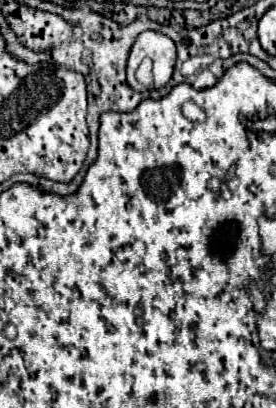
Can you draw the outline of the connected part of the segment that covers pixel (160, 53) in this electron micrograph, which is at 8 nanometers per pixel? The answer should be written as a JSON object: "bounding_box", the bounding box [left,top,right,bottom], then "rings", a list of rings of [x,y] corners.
{"bounding_box":[127,30,175,92],"rings":[[[147,30],[143,34],[137,36],[131,54],[127,58],[127,84],[137,90],[143,92],[145,88],[135,80],[135,68],[141,64],[143,58],[151,58],[153,60],[153,80],[155,80],[155,90],[161,90],[173,74],[173,66],[175,66],[175,44],[171,38],[157,34],[153,30]]]}

